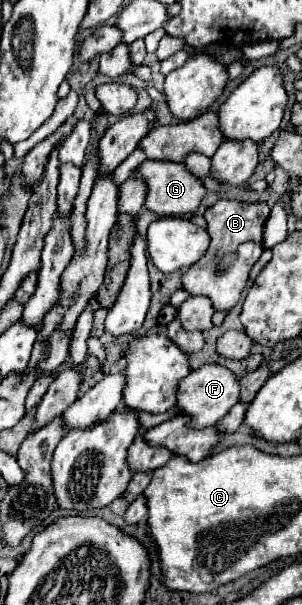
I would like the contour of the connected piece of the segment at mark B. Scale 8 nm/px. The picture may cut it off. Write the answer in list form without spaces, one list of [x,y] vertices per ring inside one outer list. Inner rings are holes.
[[[220,199],[206,209],[204,217],[208,221],[206,231],[210,233],[210,249],[204,259],[194,263],[184,275],[182,285],[190,295],[206,295],[212,299],[214,309],[230,311],[246,287],[248,273],[262,253],[262,231],[270,215],[268,203],[242,203]]]

